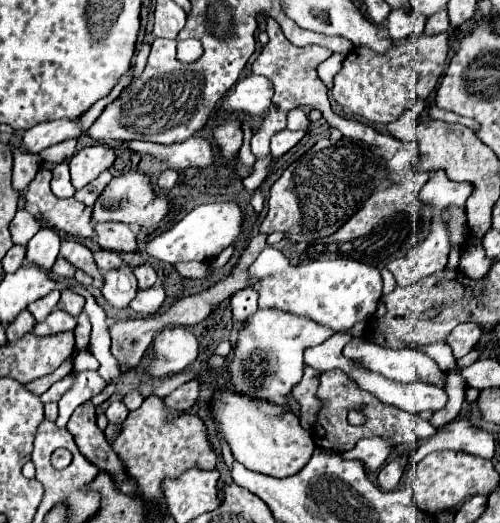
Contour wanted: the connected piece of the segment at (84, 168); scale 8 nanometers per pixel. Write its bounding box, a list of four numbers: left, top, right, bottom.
[68,144,114,188]

